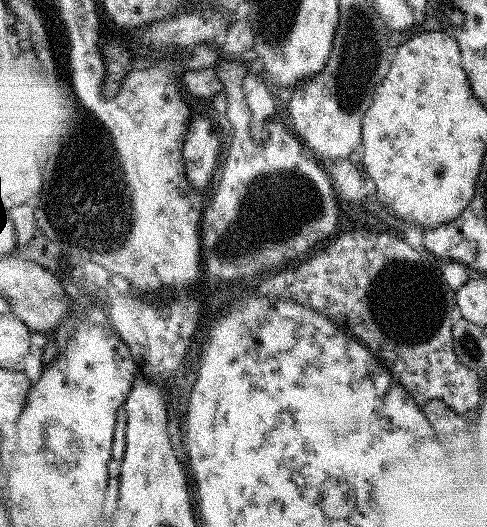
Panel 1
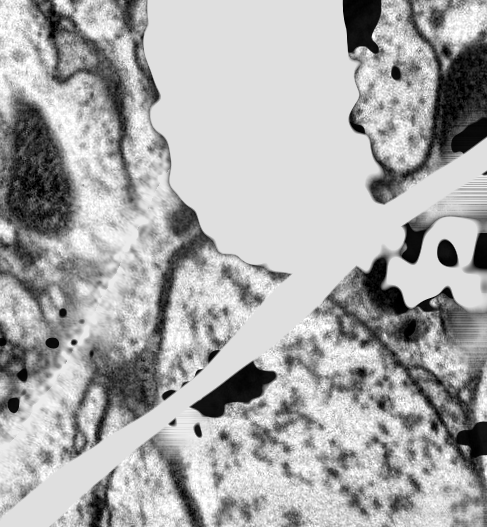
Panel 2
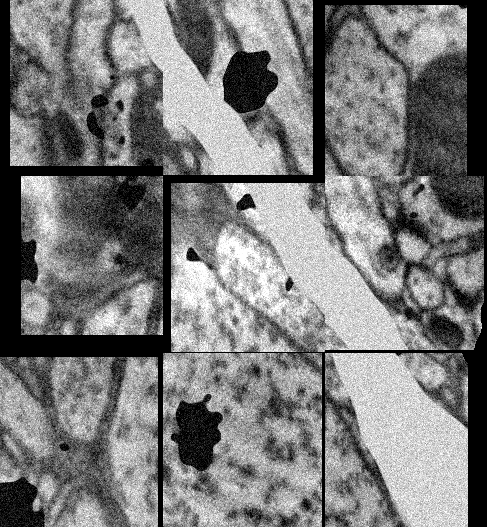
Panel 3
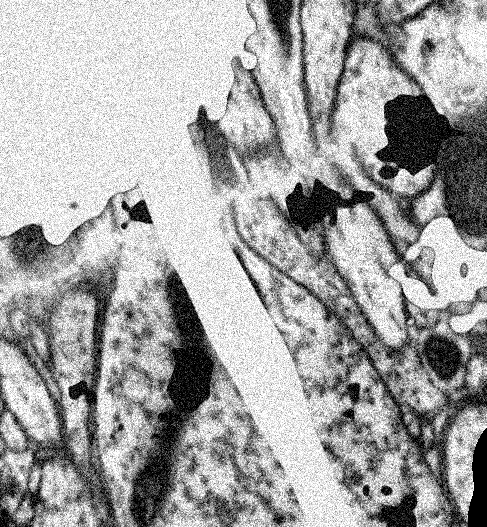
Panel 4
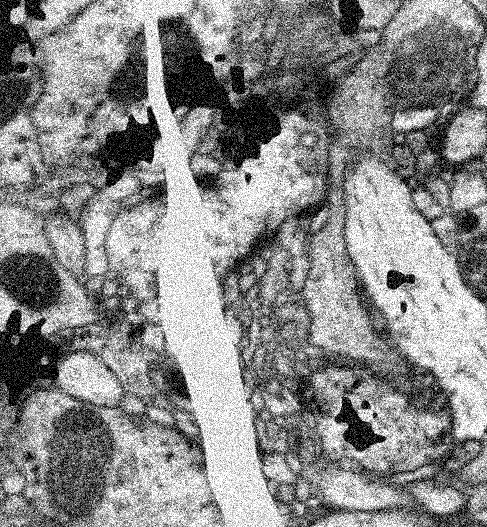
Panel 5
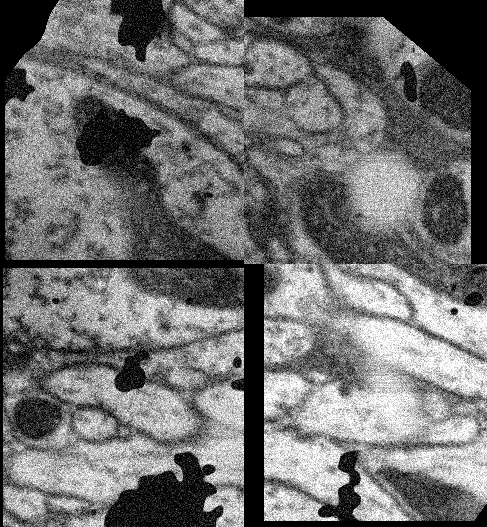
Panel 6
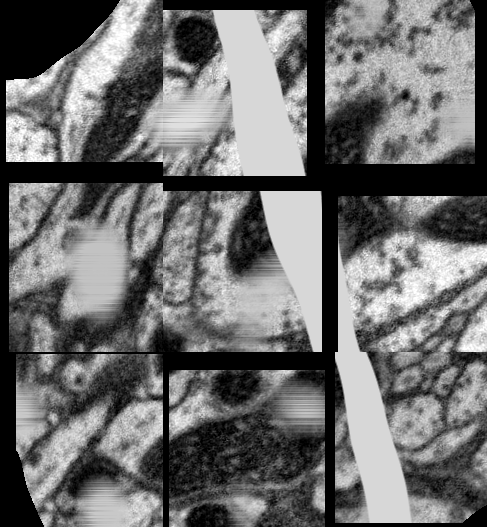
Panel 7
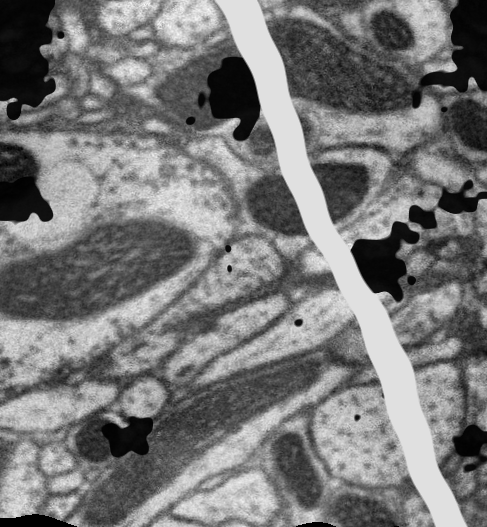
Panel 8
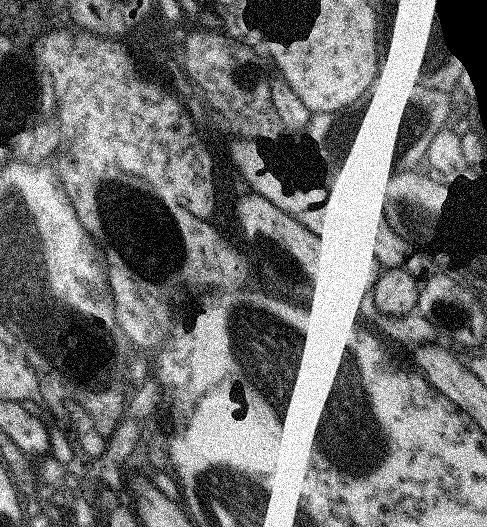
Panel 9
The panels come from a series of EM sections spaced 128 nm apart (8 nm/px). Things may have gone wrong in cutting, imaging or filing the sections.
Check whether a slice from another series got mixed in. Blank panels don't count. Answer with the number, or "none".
5

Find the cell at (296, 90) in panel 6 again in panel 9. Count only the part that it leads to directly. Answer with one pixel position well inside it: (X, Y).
(4, 374)

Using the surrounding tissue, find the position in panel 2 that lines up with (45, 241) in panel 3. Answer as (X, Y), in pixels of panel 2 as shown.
(54, 206)

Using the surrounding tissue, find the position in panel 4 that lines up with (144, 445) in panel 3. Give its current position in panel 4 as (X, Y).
(132, 415)

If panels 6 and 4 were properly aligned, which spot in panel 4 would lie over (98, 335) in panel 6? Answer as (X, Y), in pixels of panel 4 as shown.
(350, 361)

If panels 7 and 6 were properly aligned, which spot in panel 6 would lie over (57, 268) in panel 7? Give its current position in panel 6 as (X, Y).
(332, 461)

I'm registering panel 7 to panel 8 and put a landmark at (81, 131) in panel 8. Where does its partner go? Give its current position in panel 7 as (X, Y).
(442, 291)

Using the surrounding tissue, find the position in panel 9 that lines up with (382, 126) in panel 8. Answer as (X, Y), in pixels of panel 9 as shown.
(44, 178)

